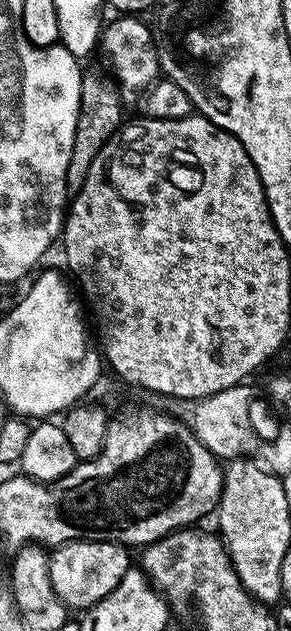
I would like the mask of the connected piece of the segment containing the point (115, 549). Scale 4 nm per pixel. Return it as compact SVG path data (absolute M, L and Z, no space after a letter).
M68 541L49 553L49 575L55 595L70 611L84 611L98 605L119 587L119 579L131 568L130 550L117 541Z

